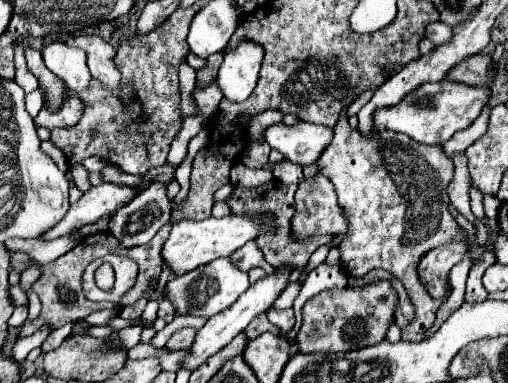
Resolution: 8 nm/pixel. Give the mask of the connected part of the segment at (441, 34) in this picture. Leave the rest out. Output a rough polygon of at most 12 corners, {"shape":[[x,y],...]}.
{"shape":[[431,22],[425,36],[435,44],[447,44],[453,36],[451,26]]}

